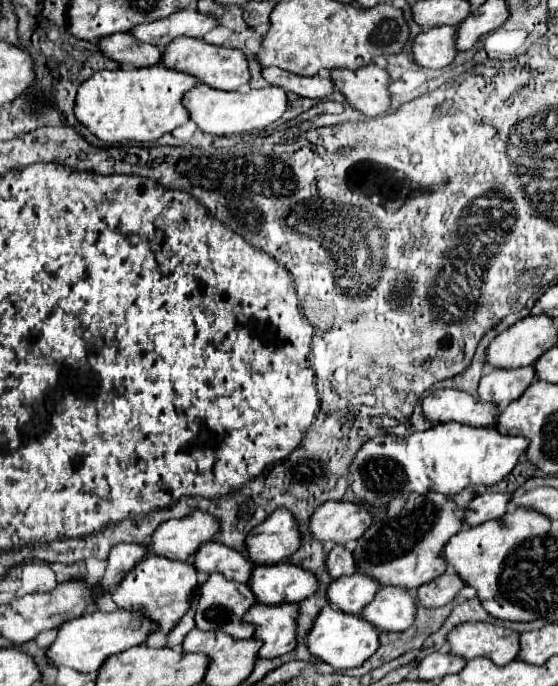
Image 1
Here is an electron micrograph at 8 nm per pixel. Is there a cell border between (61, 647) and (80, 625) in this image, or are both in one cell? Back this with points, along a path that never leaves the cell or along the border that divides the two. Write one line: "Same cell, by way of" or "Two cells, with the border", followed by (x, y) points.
Same cell, by way of (68, 636)

